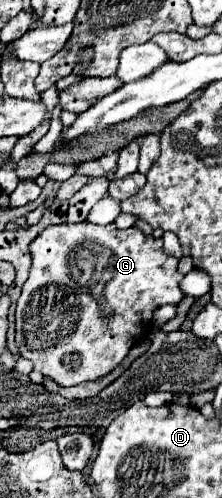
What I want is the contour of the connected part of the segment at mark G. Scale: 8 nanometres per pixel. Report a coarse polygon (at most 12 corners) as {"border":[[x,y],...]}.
{"border":[[136,226],[30,242],[16,346],[60,386],[112,372],[184,298]]}

